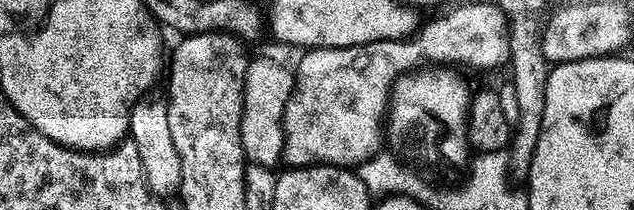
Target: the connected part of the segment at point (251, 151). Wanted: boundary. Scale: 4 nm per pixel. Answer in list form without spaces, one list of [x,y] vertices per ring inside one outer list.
[[[253,58],[244,75],[244,112],[240,118],[240,140],[244,154],[253,163],[275,168],[284,152],[284,110],[292,96],[294,75],[272,59]]]

